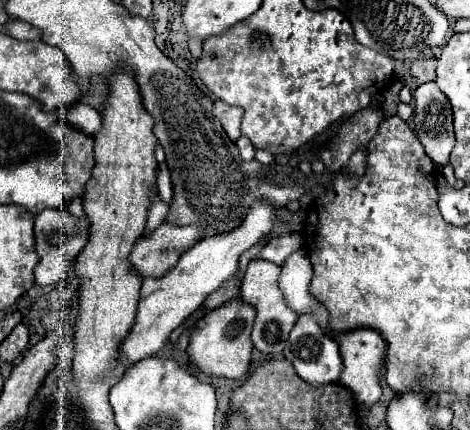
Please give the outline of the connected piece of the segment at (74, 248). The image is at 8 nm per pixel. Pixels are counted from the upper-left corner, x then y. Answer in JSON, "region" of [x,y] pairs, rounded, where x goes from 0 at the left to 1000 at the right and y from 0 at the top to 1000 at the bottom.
{"region":[[[98,484],[85,498],[77,498],[72,516],[72,581],[81,586],[81,614],[72,623],[72,656],[77,660],[111,660],[136,647],[145,619],[162,605],[170,581],[179,577],[187,558],[187,512],[183,507],[157,507],[149,493],[136,488],[111,488]]]}

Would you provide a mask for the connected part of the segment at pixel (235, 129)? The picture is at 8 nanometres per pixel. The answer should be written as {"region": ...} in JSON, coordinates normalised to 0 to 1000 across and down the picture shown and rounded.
{"region":[[[455,233],[455,270],[472,284],[477,307],[485,312],[485,321],[494,330],[502,330],[511,321],[511,274],[515,274],[515,251],[506,247],[489,247],[472,233]]]}

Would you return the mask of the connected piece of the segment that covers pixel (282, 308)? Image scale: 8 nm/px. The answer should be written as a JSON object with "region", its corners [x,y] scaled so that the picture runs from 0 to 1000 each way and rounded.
{"region":[[[536,605],[528,614],[523,642],[515,651],[515,670],[511,670],[511,693],[545,716],[545,744],[540,744],[540,767],[536,767],[536,800],[549,819],[557,823],[574,823],[574,828],[591,828],[604,814],[604,800],[613,791],[613,777],[626,758],[626,749],[634,744],[634,730],[626,721],[613,716],[613,707],[600,693],[600,679],[591,670],[591,637],[596,637],[596,619],[566,609],[566,605]]]}

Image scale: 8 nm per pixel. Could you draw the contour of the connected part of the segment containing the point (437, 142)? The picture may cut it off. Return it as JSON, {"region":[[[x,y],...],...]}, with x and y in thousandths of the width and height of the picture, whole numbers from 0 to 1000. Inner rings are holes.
{"region":[[[906,191],[881,209],[881,307],[906,358],[949,386],[966,344],[962,251],[928,191]]]}

